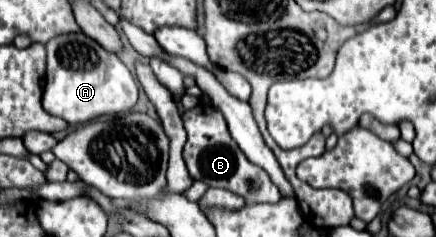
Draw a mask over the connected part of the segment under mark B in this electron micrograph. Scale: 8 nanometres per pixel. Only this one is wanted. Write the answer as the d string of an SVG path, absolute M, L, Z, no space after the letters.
M197 104L193 110L185 110L183 124L187 130L187 142L183 148L183 160L193 180L203 180L213 188L233 190L235 194L245 196L247 204L253 202L277 202L281 198L277 186L269 180L265 170L251 164L241 148L233 142L227 130L223 114L211 104Z

